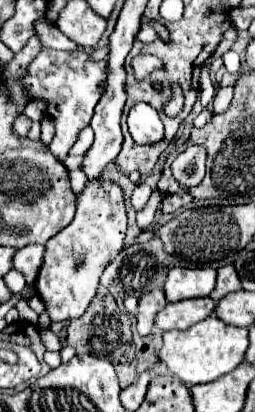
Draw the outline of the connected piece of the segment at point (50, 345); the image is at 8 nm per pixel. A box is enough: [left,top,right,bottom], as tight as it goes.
[40,330,62,352]

